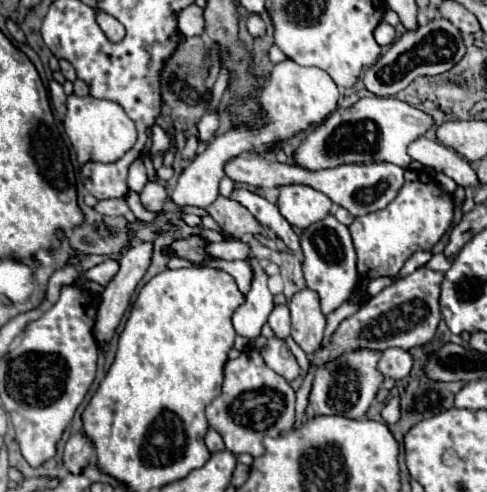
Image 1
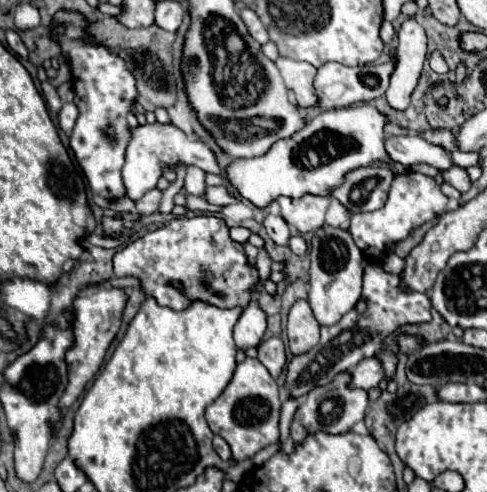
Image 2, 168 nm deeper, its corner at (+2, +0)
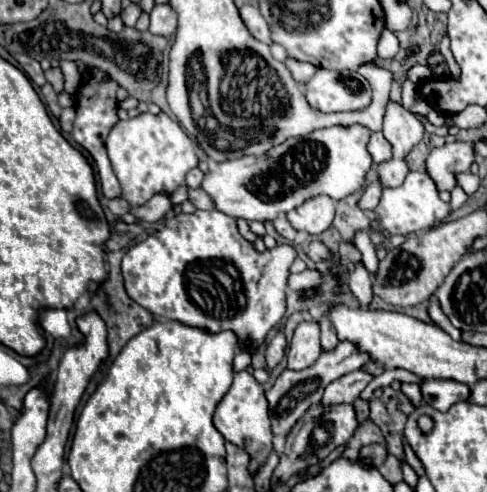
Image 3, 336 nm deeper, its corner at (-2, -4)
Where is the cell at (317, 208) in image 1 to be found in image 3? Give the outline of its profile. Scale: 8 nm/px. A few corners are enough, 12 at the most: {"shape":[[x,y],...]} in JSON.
{"shape":[[328,195],[304,201],[288,213],[296,231],[322,233],[332,225]]}

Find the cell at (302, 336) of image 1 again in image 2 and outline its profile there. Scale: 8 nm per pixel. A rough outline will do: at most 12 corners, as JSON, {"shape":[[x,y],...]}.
{"shape":[[306,299],[288,313],[288,341],[302,355],[320,341],[320,323]]}

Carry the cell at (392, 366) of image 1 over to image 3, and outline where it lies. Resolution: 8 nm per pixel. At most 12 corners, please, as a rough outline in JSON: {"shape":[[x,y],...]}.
{"shape":[[352,371],[326,387],[320,405],[352,403],[372,377]]}

